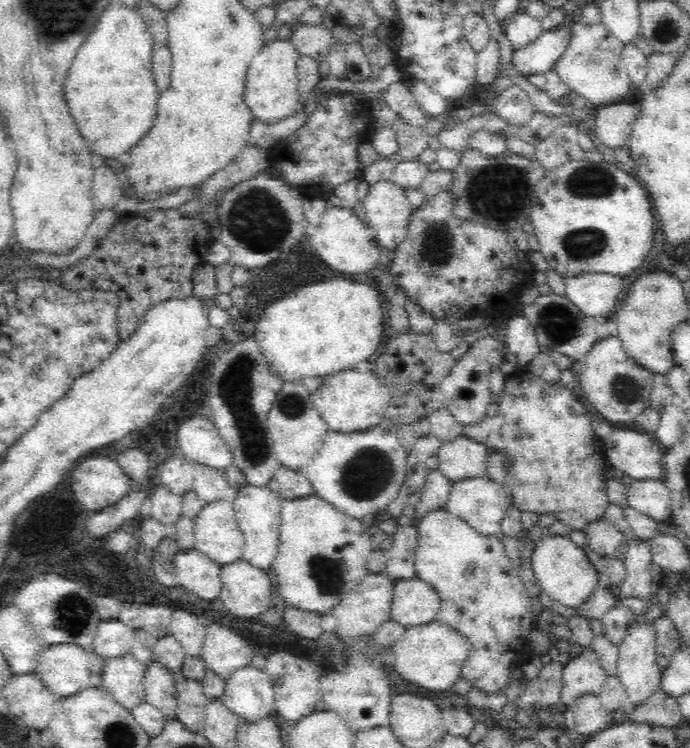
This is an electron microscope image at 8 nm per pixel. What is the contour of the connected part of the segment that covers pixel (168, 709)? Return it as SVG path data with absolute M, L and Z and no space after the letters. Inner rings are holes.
M156 660L145 668L145 700L162 711L164 722L177 718L178 705L174 682L175 679L170 677Z

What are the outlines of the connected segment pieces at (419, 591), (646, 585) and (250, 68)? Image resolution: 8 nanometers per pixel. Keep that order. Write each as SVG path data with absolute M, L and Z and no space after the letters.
M411 579L393 580L388 602L387 624L408 630L430 623L438 610L438 597L426 583Z
M644 540L630 542L628 554L623 561L625 577L618 585L614 604L624 604L628 598L643 601L655 599L656 594L651 587L651 573L648 569L652 560L646 542Z
M263 34L260 35L260 40L262 46L258 48L258 52L252 54L252 58L246 64L242 92L238 94L238 100L242 101L242 106L250 113L251 120L273 125L294 114L298 108L296 103L298 86L294 66L297 50L288 41L277 38L265 43Z

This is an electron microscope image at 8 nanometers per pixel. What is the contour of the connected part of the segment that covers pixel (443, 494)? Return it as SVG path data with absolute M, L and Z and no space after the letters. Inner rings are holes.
M437 470L427 473L420 486L421 501L415 508L417 515L423 517L427 512L446 508L450 487L450 483L446 483L446 479Z

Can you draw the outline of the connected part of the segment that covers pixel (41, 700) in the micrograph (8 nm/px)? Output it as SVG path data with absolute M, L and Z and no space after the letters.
M34 674L12 675L2 687L12 712L30 728L42 731L54 718L54 700L58 698Z

